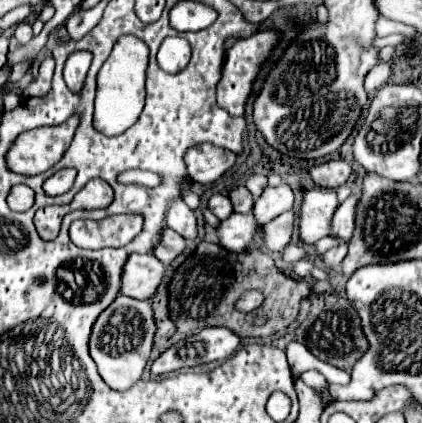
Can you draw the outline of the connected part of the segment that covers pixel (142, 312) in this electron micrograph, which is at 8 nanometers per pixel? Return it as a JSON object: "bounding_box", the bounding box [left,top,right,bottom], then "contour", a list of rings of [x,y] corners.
{"bounding_box":[89,296,157,390],"contour":[[[117,296],[117,300],[97,318],[89,340],[91,356],[99,368],[101,378],[113,390],[129,390],[143,374],[157,332],[151,302],[133,300],[129,296]]]}

